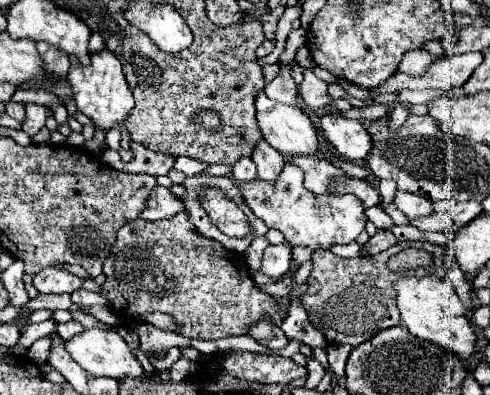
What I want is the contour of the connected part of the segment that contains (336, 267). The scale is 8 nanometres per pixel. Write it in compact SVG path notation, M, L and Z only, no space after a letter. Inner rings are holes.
M397 243L391 249L373 257L341 259L329 249L317 249L313 253L313 269L309 275L309 287L299 295L309 323L317 327L329 343L349 343L353 347L371 339L377 331L395 327L399 323L399 309L395 303L395 273L387 267L389 257L407 249L409 243Z

